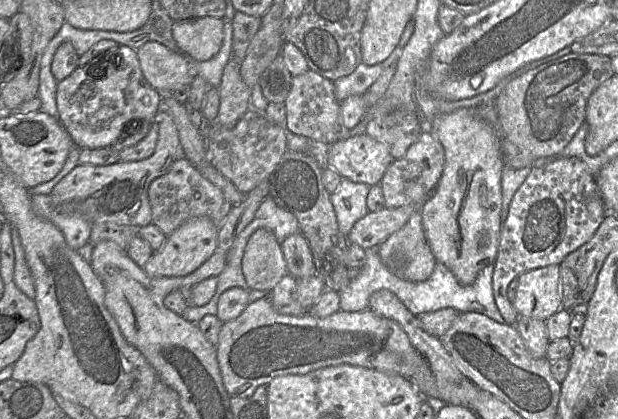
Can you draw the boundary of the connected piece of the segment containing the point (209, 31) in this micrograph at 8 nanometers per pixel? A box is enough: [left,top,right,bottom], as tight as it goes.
[172,17,223,61]

